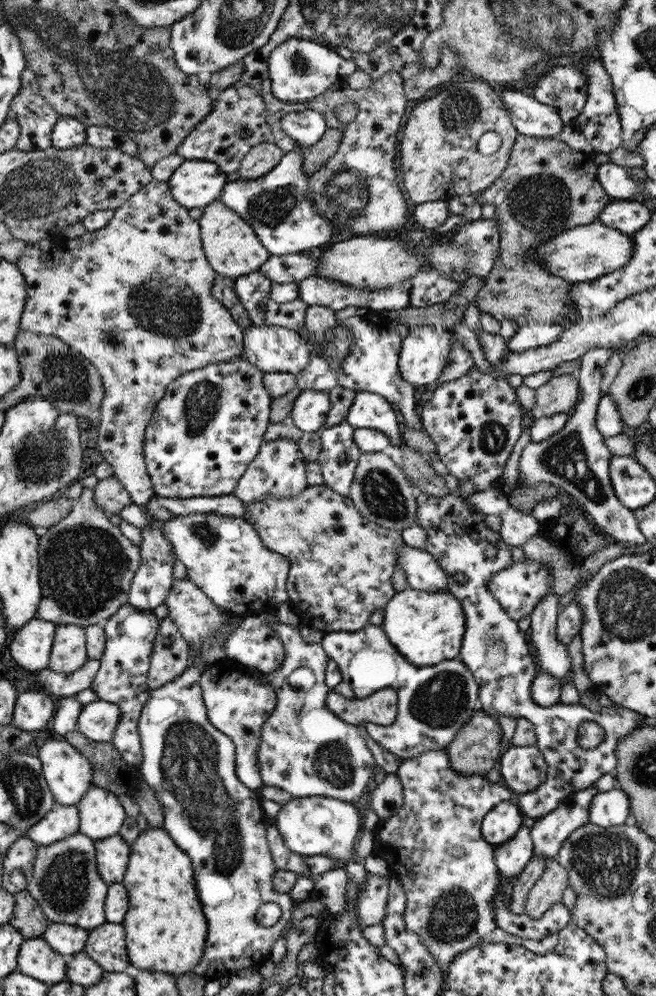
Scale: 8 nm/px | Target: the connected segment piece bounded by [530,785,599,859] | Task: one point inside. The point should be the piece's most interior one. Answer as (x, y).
(548, 833)

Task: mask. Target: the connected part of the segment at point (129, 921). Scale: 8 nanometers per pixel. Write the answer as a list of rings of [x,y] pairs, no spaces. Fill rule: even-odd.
[[[149,826],[138,835],[131,846],[128,870],[122,879],[129,893],[129,911],[125,916],[124,928],[131,971],[166,972],[177,977],[192,972],[197,967],[208,939],[209,923],[201,908],[195,882],[190,855],[176,843],[166,829]]]

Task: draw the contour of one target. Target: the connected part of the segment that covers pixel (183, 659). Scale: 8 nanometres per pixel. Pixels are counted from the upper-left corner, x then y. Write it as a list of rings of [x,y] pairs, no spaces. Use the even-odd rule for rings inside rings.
[[[170,616],[160,621],[158,635],[154,639],[153,660],[154,668],[150,668],[150,687],[160,688],[166,683],[177,679],[186,671],[192,648],[189,641],[180,634]]]

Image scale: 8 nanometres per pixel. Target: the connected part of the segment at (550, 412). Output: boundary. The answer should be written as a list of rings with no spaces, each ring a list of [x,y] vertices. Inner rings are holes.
[[[575,374],[552,376],[544,385],[536,389],[536,411],[540,416],[554,416],[564,412],[570,413],[581,399],[581,388]]]

